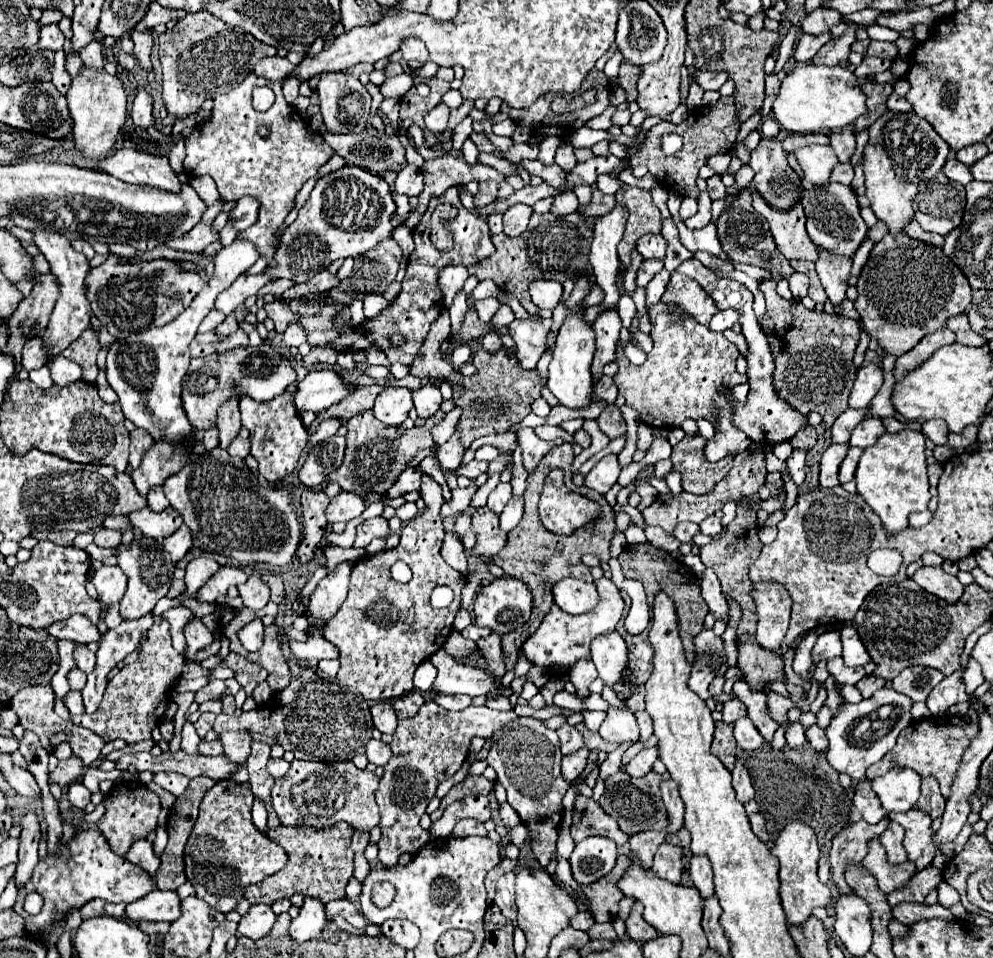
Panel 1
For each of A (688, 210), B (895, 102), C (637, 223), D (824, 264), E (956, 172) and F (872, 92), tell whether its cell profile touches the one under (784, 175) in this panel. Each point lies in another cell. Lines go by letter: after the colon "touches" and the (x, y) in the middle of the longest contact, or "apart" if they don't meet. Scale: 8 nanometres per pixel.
A: apart
B: apart
C: apart
D: apart
E: apart
F: apart

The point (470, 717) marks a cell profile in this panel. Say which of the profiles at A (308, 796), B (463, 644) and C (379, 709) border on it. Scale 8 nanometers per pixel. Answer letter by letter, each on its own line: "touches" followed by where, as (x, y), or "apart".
A: touches (375, 802)
B: apart
C: touches (395, 728)

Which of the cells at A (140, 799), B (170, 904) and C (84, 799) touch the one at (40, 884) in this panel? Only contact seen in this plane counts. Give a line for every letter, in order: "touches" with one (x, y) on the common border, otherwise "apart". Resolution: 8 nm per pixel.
A: touches (107, 842)
B: touches (142, 896)
C: apart

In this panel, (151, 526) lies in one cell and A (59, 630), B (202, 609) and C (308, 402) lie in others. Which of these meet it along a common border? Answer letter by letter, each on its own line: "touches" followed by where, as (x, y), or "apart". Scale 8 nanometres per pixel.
A: apart
B: apart
C: apart

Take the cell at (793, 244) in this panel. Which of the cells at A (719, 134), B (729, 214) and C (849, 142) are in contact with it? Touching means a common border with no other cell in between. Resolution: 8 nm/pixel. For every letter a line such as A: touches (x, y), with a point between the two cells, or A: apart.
A: apart
B: touches (768, 224)
C: apart

